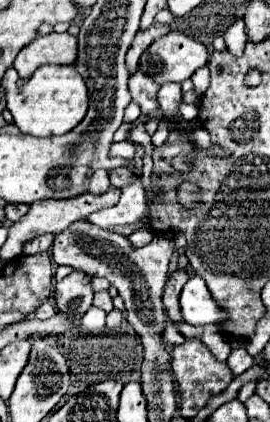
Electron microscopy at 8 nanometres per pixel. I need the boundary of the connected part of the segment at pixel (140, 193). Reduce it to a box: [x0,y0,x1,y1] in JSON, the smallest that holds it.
[87,179,149,229]

